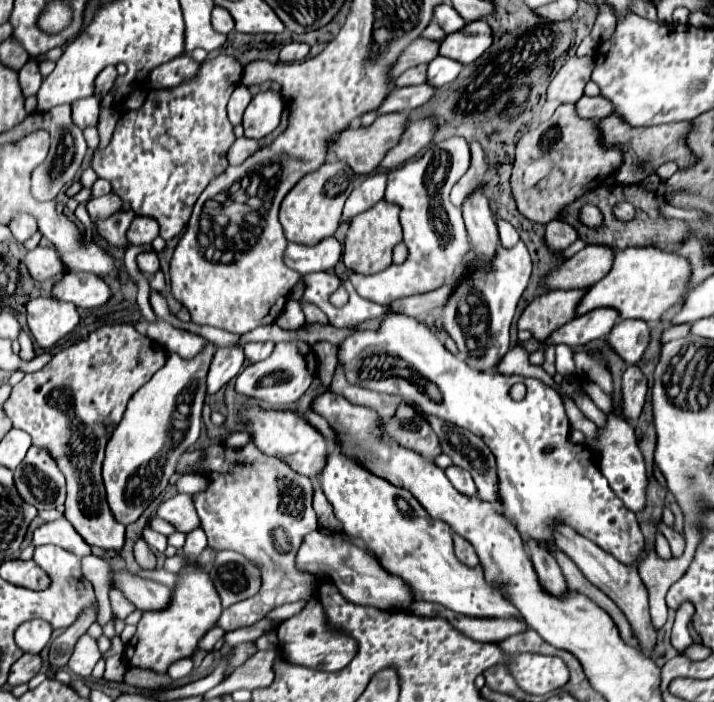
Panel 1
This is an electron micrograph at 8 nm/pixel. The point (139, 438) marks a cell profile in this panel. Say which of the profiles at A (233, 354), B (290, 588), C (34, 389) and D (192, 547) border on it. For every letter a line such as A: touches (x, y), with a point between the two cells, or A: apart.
A: touches (207, 370)
B: touches (178, 460)
C: touches (109, 438)
D: apart

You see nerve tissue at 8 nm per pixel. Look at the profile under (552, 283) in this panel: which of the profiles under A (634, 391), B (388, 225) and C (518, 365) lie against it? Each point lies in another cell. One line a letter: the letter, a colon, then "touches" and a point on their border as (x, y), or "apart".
A: apart
B: apart
C: apart

